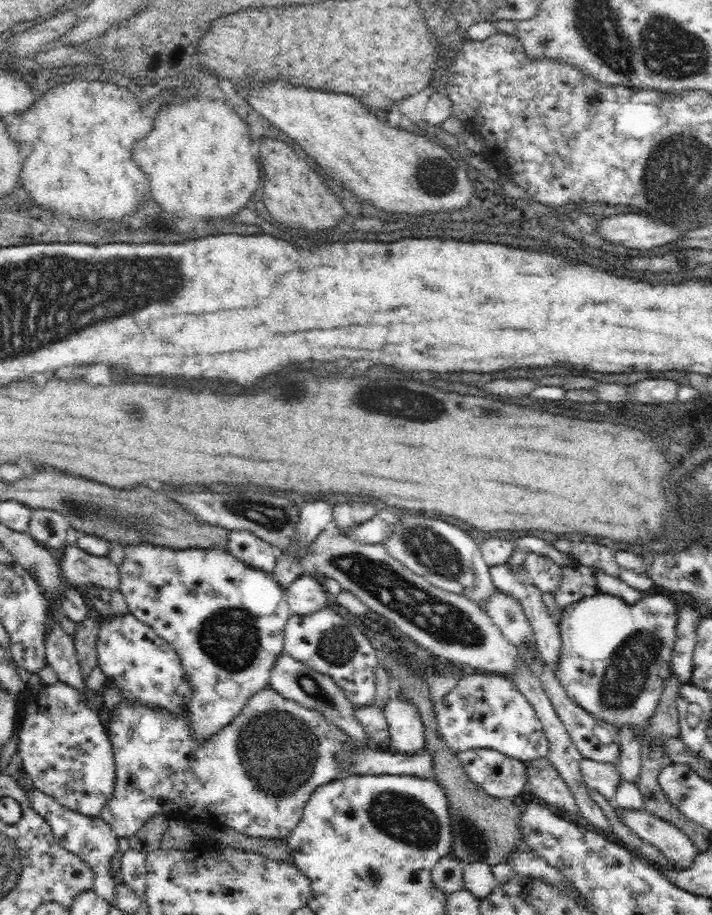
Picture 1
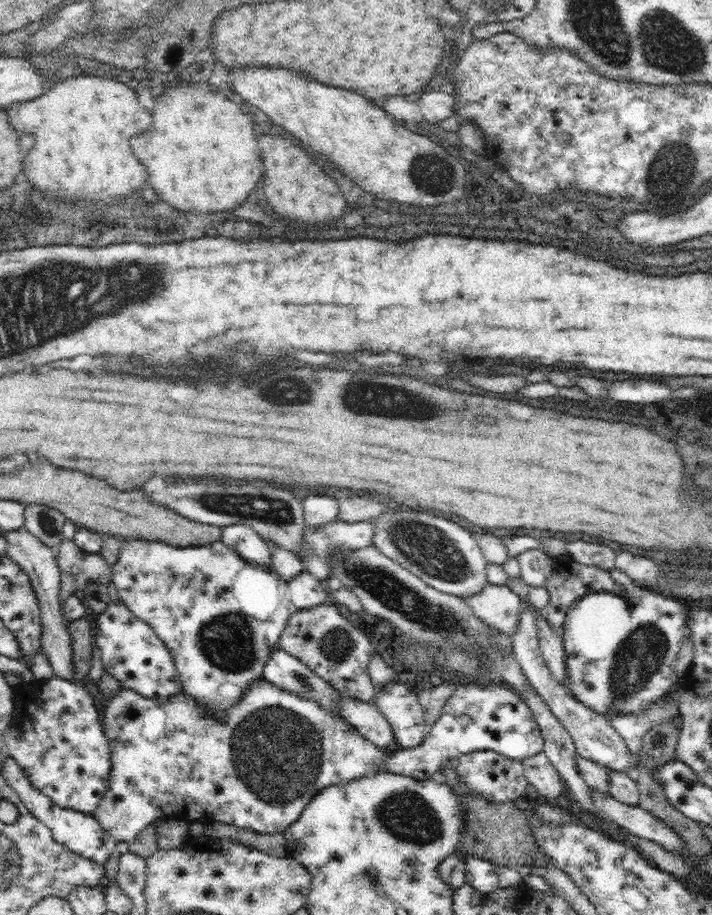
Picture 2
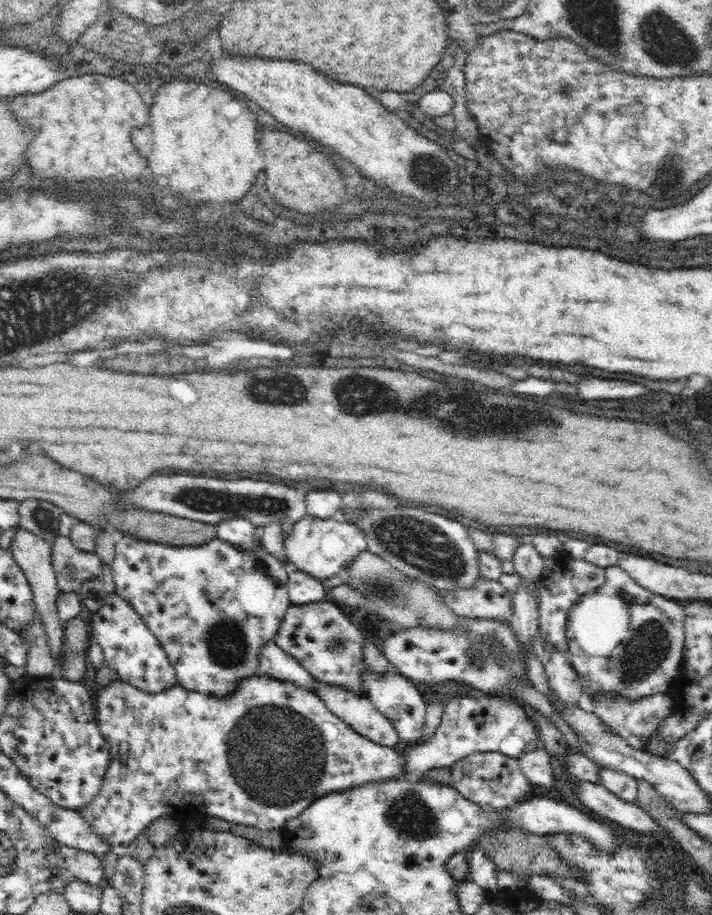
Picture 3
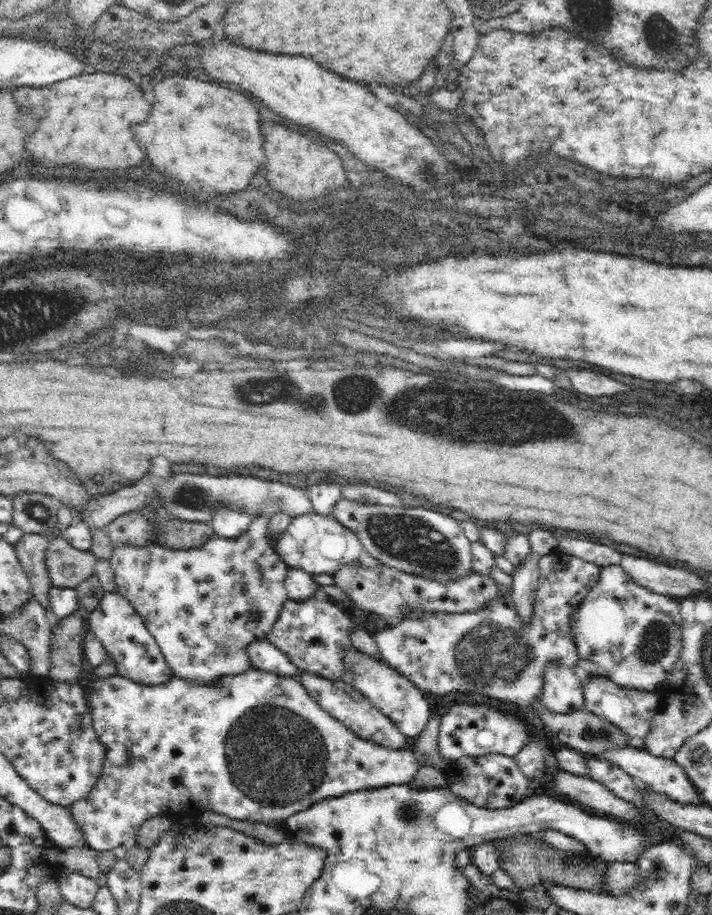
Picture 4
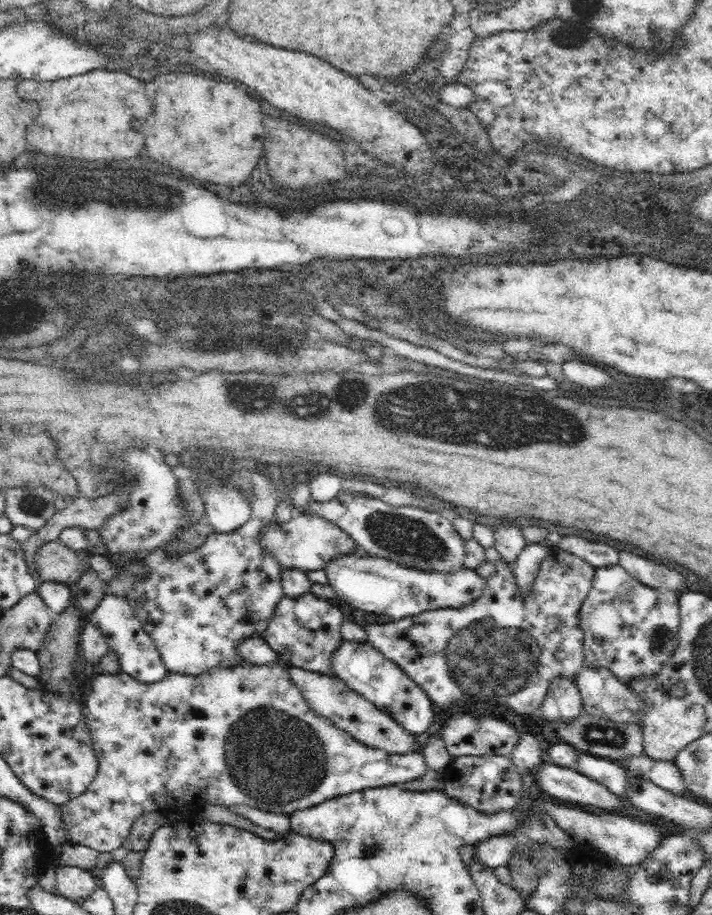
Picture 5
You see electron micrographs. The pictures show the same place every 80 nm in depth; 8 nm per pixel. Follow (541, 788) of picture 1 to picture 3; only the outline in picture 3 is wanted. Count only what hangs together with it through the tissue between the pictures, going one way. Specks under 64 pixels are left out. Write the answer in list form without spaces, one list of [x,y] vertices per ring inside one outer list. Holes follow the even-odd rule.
[[[537,747],[517,758],[521,771],[526,775],[526,778],[539,787],[545,786],[548,790],[554,782],[554,768],[550,760],[550,755],[546,749]]]

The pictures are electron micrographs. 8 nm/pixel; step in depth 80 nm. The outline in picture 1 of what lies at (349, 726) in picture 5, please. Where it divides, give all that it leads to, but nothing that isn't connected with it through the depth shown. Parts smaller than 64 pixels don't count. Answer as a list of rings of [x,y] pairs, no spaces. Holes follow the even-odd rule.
[[[374,704],[355,706],[355,717],[362,723],[369,736],[370,746],[382,749],[388,745],[390,733],[386,715]]]

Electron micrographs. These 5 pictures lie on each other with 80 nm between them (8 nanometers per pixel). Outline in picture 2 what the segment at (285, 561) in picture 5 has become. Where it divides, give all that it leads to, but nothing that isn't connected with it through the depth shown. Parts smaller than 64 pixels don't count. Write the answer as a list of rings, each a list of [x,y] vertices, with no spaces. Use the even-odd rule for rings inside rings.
[[[376,518],[347,523],[334,519],[328,524],[303,530],[303,545],[298,555],[303,570],[322,580],[330,574],[330,556],[336,550],[358,550],[372,545]]]

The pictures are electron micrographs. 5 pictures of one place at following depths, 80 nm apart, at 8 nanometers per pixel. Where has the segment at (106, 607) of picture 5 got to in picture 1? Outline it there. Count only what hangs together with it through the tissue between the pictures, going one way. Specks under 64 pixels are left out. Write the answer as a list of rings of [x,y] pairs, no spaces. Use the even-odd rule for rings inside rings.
[[[132,613],[106,615],[100,625],[97,640],[98,666],[128,701],[146,703],[166,713],[186,713],[192,696],[190,683],[186,680],[180,655],[153,628],[140,622]]]

